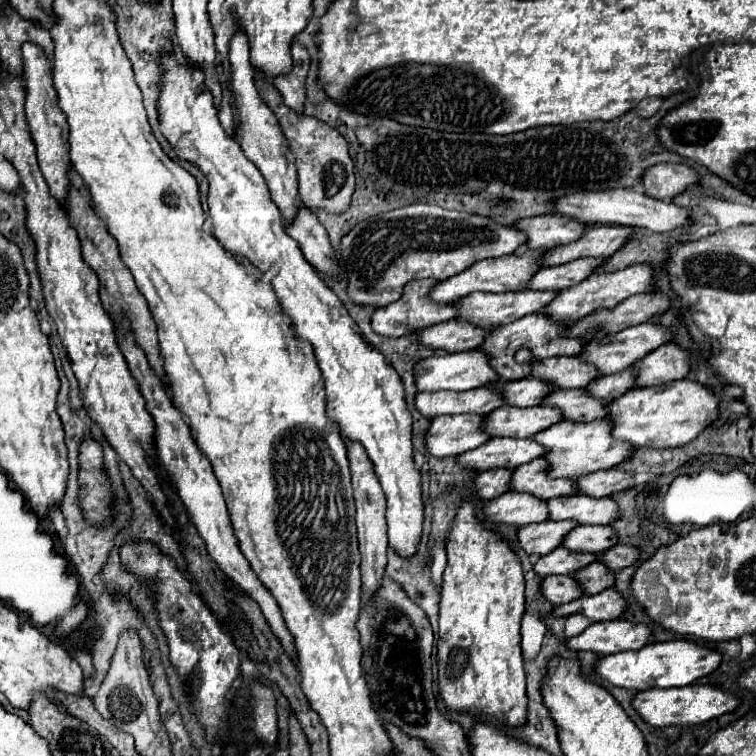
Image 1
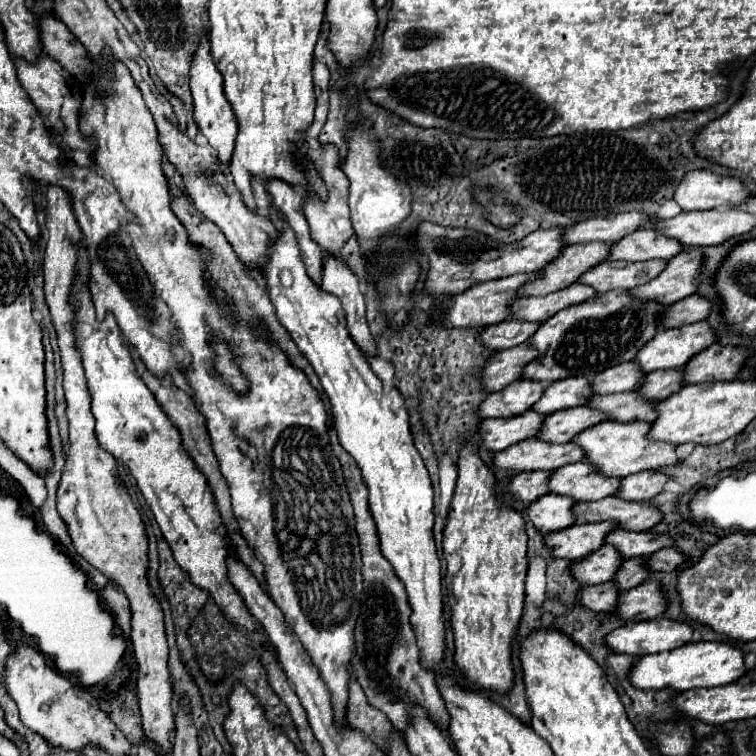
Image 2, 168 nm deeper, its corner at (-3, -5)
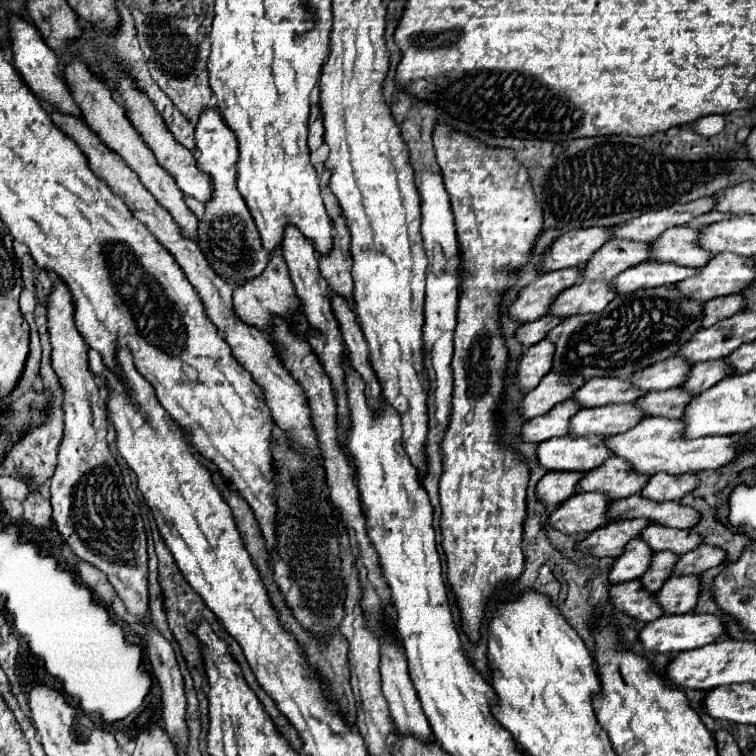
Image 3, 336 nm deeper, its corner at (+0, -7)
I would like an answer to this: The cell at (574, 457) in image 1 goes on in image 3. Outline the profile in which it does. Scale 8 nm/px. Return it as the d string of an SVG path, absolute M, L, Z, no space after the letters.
M643 418L635 428L623 432L623 434L611 434L603 442L615 454L617 458L623 458L631 464L631 470L637 474L687 474L697 470L715 470L725 464L729 464L737 450L743 448L743 444L737 444L731 436L707 436L697 440L683 440L683 422L681 420L663 420L663 418Z

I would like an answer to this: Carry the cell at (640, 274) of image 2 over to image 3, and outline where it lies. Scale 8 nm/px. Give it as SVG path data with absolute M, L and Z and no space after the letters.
M645 262L645 264L631 266L619 276L615 276L613 288L617 296L623 296L639 288L653 288L653 286L665 286L665 284L671 286L693 274L695 274L695 268L687 268L671 262Z

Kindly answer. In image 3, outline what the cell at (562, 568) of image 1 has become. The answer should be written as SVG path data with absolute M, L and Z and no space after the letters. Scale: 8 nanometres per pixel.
M633 538L621 556L613 558L613 564L609 568L609 582L619 584L627 580L635 580L643 574L643 568L647 568L647 560L651 558L651 550L647 544L639 538Z

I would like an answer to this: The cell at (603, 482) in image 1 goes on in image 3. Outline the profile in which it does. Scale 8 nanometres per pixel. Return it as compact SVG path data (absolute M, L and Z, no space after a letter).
M665 472L649 476L647 484L641 490L641 496L655 500L655 502L665 502L665 500L679 500L681 496L689 494L697 486L697 478L693 474L679 474L671 476Z

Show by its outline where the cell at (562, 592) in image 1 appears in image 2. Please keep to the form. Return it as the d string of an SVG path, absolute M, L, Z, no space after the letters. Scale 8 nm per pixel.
M614 582L586 586L578 594L578 600L582 600L582 604L594 612L614 612L618 608L618 598L620 598L620 590L618 586L614 586Z

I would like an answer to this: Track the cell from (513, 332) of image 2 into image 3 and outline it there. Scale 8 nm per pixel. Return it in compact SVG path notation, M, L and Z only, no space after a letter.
M541 316L539 320L533 320L533 322L525 322L517 328L515 332L515 338L523 344L523 346L531 346L531 344L537 344L539 340L543 340L547 336L547 332L551 328L555 328L563 318L557 318L557 316Z

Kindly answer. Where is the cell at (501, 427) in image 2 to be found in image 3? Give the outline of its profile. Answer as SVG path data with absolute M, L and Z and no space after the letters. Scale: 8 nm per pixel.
M565 400L557 406L553 406L547 414L535 416L521 424L521 438L527 442L543 442L553 436L563 436L569 430L569 416L579 410L579 404Z

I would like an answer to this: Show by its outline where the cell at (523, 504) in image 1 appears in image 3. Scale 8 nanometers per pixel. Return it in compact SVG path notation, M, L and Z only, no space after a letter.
M599 492L573 494L549 514L549 526L565 534L593 532L609 522L607 516L603 516L607 504L607 496L599 496Z

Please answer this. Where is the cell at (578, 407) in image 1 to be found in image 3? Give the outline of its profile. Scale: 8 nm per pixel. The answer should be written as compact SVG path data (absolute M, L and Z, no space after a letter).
M673 388L673 390L663 390L663 392L647 392L641 398L637 398L633 404L645 416L681 418L683 408L687 406L687 400L691 400L691 394L679 392L679 388Z

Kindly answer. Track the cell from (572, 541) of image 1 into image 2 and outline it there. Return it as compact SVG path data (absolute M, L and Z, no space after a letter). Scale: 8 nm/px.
M618 528L608 534L606 544L616 546L624 558L632 558L632 556L650 556L660 548L674 546L674 540L668 534L632 532L632 530Z

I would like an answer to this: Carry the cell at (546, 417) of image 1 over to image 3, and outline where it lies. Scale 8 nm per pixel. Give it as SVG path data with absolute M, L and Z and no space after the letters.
M609 404L599 408L581 408L575 416L571 416L571 436L587 436L599 434L609 436L613 432L627 432L633 428L643 416L631 408L631 404Z

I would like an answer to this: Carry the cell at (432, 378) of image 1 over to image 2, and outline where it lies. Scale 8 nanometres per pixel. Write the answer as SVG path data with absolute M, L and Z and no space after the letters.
M522 344L516 348L496 352L484 368L484 386L488 392L498 392L522 378L522 366L534 360L534 348Z

